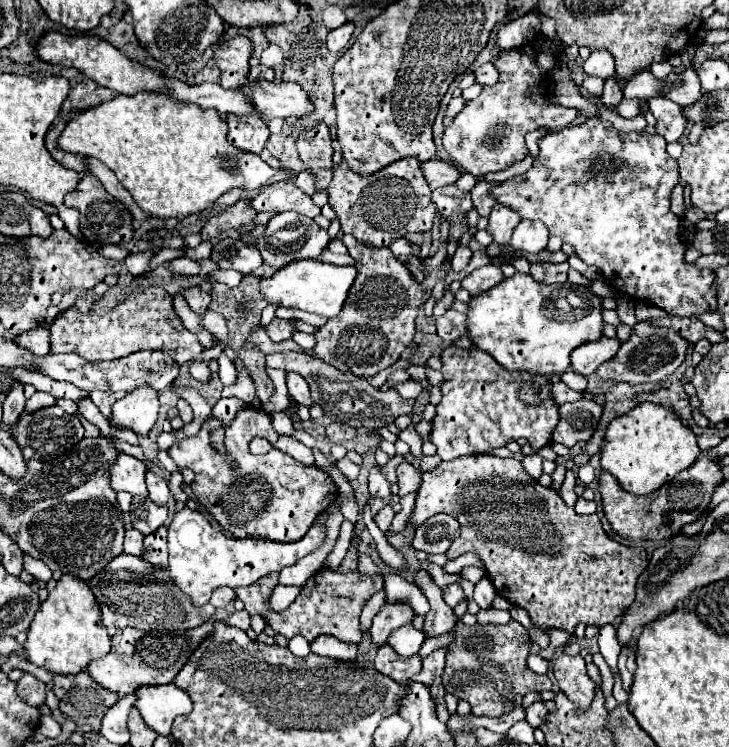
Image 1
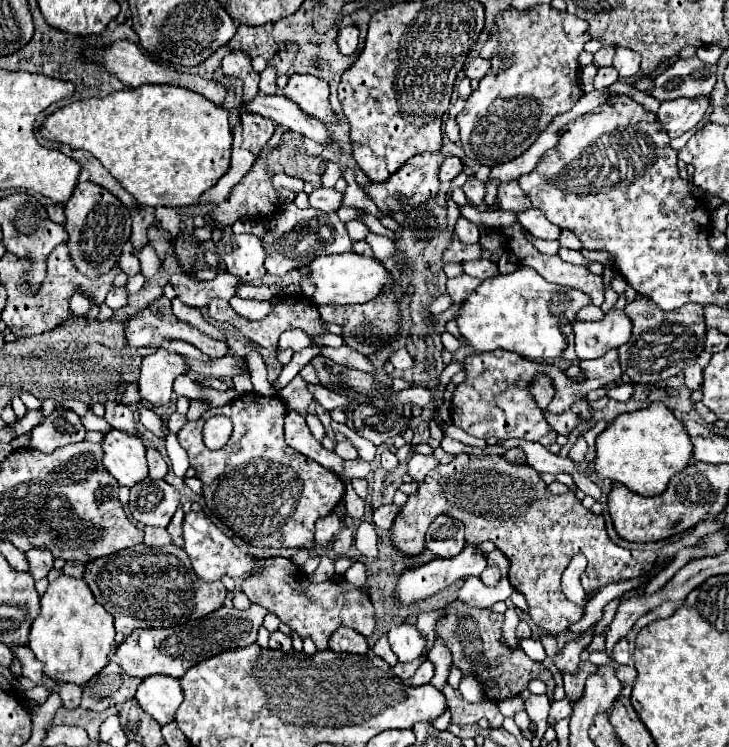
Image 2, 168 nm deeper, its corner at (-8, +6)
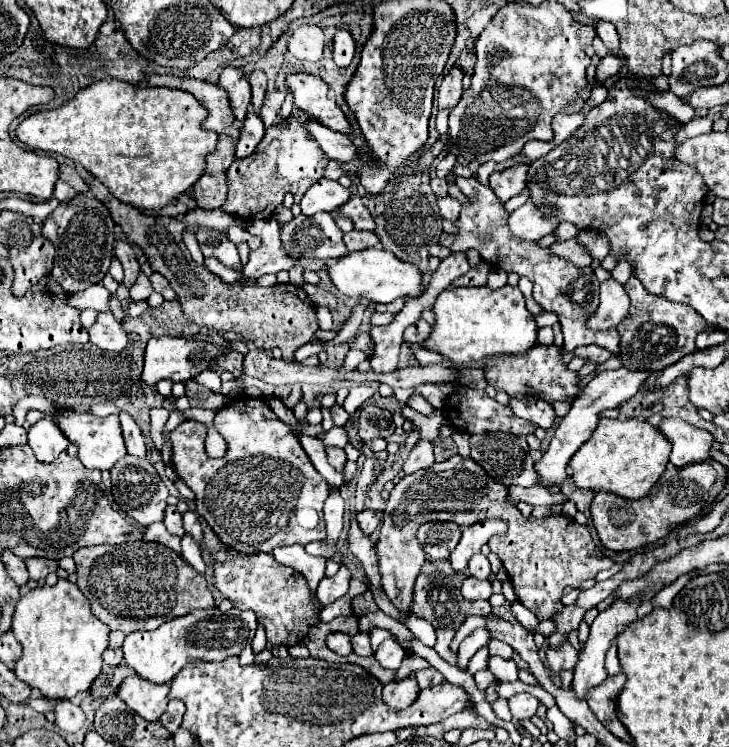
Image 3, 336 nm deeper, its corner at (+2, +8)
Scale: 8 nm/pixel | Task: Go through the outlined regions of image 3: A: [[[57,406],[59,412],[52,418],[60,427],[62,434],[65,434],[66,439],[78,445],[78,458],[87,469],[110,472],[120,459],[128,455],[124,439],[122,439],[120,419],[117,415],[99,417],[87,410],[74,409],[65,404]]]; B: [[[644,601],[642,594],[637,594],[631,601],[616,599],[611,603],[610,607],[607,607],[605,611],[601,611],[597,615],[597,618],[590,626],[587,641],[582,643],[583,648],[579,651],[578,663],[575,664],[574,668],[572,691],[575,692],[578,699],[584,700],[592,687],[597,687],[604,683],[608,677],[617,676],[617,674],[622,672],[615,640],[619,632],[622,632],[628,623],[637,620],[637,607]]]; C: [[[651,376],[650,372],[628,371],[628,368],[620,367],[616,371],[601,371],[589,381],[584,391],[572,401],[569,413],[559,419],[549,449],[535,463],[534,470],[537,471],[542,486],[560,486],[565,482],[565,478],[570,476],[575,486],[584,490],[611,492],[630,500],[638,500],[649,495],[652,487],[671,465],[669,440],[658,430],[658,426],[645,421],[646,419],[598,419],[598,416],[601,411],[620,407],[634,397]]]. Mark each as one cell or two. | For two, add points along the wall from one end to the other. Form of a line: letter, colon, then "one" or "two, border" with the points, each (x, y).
A: one
B: two, border (614, 643), (606, 651), (603, 660), (604, 668), (609, 676)
C: two, border (599, 419), (590, 437), (570, 457), (567, 463), (568, 475)

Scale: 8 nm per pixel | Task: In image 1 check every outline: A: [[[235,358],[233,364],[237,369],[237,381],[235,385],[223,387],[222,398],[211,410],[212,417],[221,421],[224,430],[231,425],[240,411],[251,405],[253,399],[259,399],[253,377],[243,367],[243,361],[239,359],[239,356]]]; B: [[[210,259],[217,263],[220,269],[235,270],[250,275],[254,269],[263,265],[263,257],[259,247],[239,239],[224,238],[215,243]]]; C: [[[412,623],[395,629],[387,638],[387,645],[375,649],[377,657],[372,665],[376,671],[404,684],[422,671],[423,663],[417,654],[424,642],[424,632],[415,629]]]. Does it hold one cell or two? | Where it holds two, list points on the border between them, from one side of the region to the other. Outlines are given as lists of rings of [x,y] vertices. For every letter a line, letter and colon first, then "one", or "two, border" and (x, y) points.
A: two, border (222, 398), (236, 396), (248, 405)
B: one
C: two, border (387, 645), (406, 657), (416, 654)

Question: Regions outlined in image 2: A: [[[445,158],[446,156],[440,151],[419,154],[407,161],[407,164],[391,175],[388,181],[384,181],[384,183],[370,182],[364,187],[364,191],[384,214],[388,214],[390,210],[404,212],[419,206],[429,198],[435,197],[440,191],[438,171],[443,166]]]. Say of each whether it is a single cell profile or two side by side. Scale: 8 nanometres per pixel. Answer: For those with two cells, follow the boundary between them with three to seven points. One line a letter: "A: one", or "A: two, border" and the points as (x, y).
A: one

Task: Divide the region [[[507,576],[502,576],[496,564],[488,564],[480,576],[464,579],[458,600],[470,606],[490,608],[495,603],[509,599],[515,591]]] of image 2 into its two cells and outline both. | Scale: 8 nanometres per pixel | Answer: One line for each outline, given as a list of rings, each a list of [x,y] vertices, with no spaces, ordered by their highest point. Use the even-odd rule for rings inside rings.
[[[488,564],[483,573],[481,573],[480,578],[483,584],[488,586],[497,585],[501,577],[500,569],[496,564]]]
[[[472,576],[464,579],[463,587],[458,594],[458,600],[466,602],[470,606],[490,608],[495,603],[509,599],[515,591],[507,576],[501,576],[497,585],[483,584],[480,576]]]

